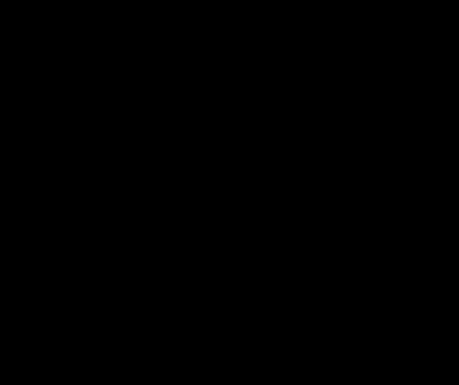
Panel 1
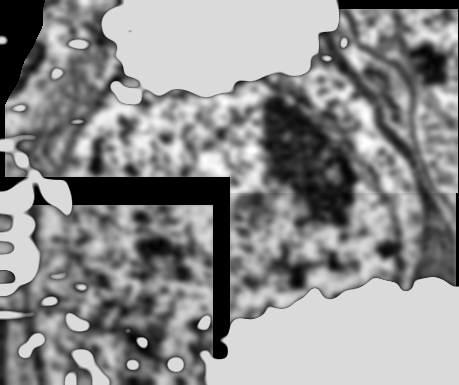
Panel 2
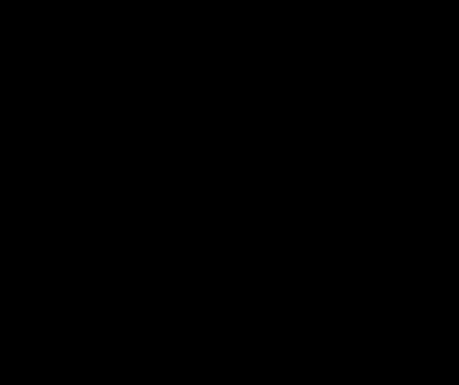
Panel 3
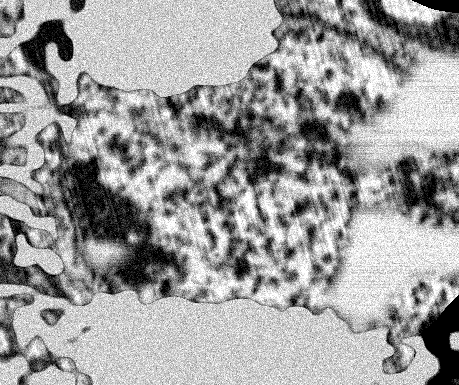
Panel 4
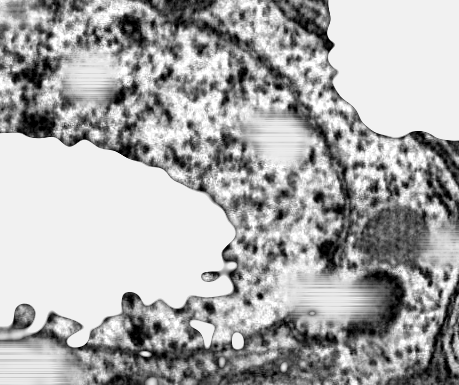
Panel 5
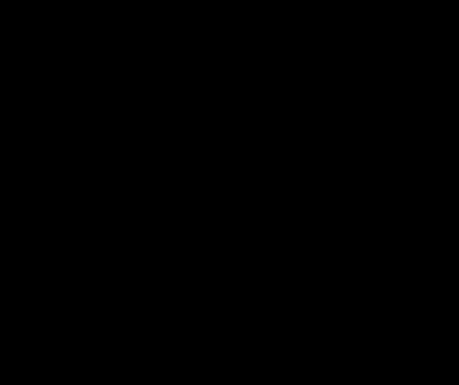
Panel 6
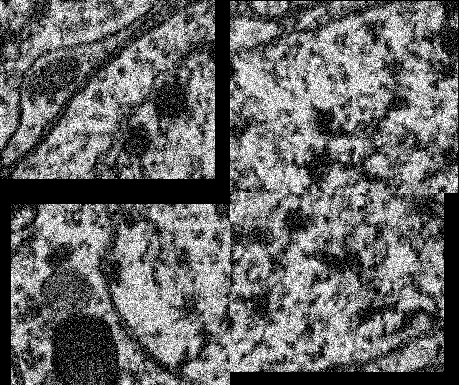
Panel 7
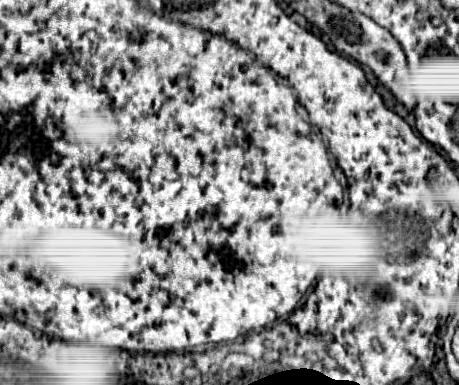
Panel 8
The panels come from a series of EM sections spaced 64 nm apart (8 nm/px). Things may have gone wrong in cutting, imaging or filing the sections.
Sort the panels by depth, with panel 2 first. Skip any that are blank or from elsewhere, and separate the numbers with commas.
2, 4, 7, 5, 8

